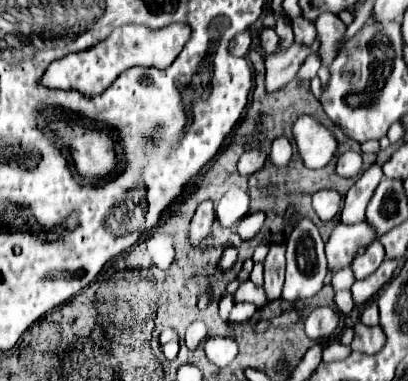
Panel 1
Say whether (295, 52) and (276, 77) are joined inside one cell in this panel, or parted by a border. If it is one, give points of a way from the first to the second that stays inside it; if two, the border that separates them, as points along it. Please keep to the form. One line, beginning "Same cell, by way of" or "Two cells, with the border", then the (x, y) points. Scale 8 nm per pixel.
Same cell, by way of (275, 71)

